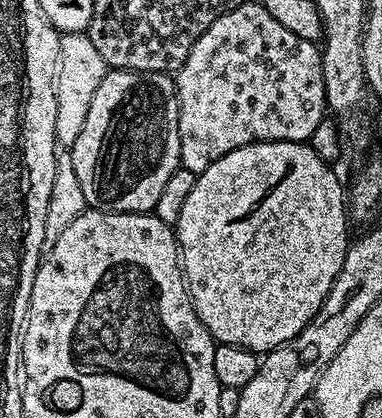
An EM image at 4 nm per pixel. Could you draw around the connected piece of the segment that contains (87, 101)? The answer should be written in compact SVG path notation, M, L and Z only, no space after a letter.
M68 32L58 40L58 74L54 77L56 93L56 133L57 146L68 149L80 137L80 129L84 129L84 120L88 118L88 109L92 106L92 96L100 89L100 81L104 81L108 68L104 57L92 45L89 34Z

